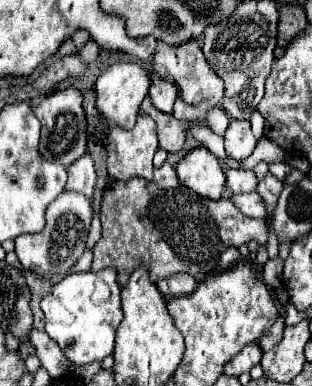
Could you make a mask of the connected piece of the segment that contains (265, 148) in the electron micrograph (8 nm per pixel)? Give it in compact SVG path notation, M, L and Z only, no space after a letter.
M263 137L257 142L253 154L241 162L241 168L251 170L257 162L265 161L267 164L273 164L273 162L283 162L283 158L285 158L285 150L277 142Z

